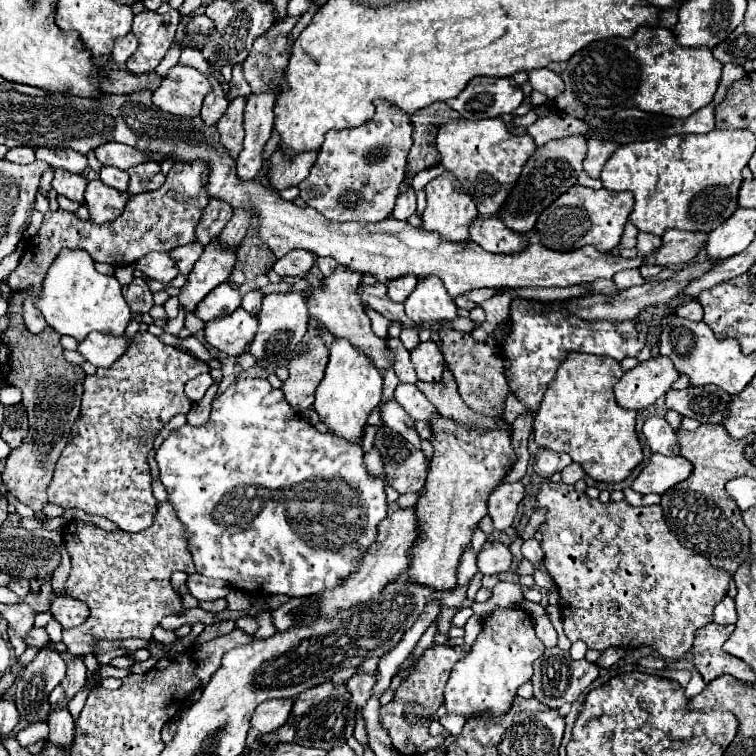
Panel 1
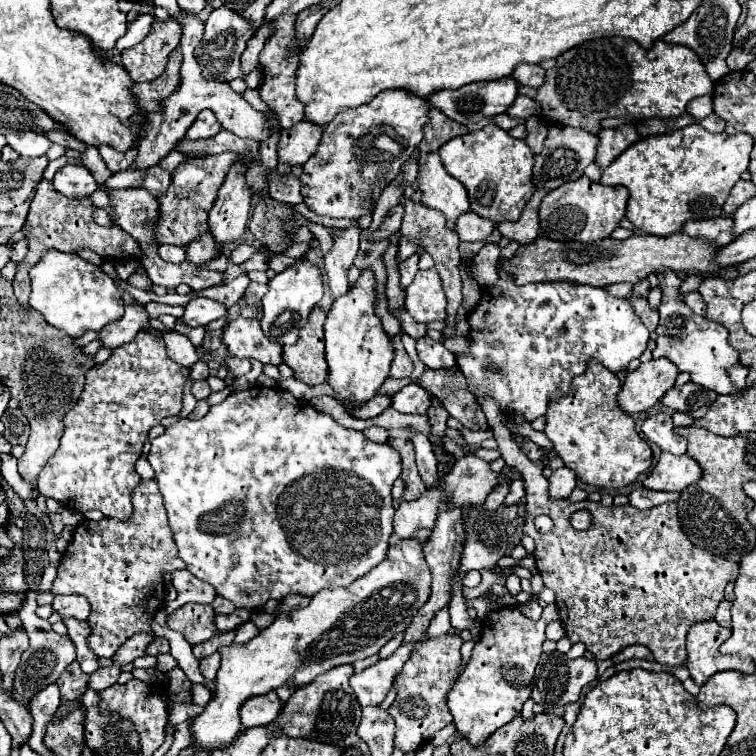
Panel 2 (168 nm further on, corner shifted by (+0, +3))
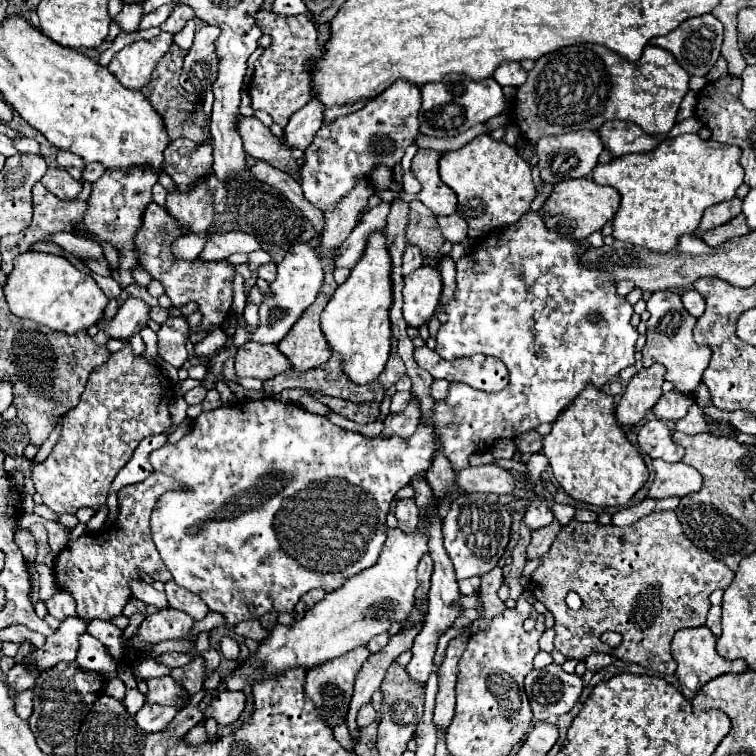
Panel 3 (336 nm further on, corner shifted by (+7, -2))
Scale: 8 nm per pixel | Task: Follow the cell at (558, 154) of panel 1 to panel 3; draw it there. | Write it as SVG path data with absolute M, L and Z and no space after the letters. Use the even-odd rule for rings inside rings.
M580 130L580 132L562 134L562 136L544 136L536 144L540 178L546 184L558 184L568 178L588 176L594 170L594 166L598 164L598 156L602 150L604 150L604 146L598 138L598 132L592 132L592 130Z

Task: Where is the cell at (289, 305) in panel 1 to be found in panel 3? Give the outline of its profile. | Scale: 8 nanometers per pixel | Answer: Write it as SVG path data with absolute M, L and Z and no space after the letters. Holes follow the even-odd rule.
M296 244L284 260L278 264L278 274L276 280L270 284L270 294L264 294L262 304L260 304L260 324L256 332L252 334L252 340L262 342L262 344L278 344L296 324L296 320L304 314L304 310L316 300L320 286L324 280L324 268L320 256L310 248L308 244Z

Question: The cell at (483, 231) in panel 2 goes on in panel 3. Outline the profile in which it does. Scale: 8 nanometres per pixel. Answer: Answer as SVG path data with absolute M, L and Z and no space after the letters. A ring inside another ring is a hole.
M450 214L450 216L438 216L438 224L442 228L442 234L448 242L456 244L456 242L464 242L468 240L468 224L464 218L460 218L458 214Z

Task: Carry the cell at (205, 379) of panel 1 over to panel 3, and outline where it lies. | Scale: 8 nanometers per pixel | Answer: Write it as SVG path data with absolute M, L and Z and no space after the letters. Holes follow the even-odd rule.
M196 386L196 388L192 388L190 392L184 394L184 400L192 406L192 404L200 404L204 400L204 396L206 396L206 388L204 386Z

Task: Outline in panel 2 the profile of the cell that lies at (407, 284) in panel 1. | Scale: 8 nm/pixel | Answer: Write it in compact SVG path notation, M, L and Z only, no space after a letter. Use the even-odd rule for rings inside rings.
M413 253L407 261L401 261L399 269L401 269L401 283L403 283L403 287L407 287L413 281L415 273L419 271L419 267L417 267L419 257L421 257L421 253Z

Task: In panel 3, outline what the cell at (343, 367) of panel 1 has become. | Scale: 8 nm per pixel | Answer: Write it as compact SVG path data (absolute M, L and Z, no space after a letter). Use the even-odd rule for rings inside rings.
M374 232L368 240L362 260L354 266L348 280L340 284L326 304L320 326L324 338L342 360L342 372L356 384L370 384L382 374L390 354L390 320L388 308L392 304L392 282L390 282L390 258L386 250L384 232Z

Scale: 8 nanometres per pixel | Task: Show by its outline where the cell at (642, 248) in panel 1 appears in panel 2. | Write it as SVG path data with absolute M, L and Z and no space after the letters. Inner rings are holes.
M665 271L659 275L659 287L663 291L663 301L659 305L659 325L657 325L657 347L653 351L653 359L659 359L659 357L665 357L669 359L671 363L677 365L679 371L687 371L691 375L691 381L705 387L705 389L711 389L715 393L735 393L739 391L743 385L745 385L745 377L747 377L747 369L743 365L739 365L737 361L737 351L729 345L727 341L727 333L723 331L721 325L715 325L713 321L709 321L707 317L703 315L695 315L683 301L683 295L679 293L681 289L681 279L671 273L671 271Z

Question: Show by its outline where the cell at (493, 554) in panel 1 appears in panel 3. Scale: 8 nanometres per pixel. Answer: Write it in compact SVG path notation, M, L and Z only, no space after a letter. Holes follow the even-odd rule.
M470 494L452 502L444 518L444 548L454 564L456 578L472 578L490 572L506 550L510 536L510 512L498 504L496 494Z

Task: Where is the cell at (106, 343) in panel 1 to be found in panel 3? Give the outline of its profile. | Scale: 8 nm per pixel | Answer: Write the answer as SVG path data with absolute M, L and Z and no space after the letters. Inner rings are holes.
M128 298L124 304L118 308L114 318L102 318L98 322L98 328L106 332L114 340L128 340L130 336L138 334L146 322L148 322L148 304L138 300L138 298Z

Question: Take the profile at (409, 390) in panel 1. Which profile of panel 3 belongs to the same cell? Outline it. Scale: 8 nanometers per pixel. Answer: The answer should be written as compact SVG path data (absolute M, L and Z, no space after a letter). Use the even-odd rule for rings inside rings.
M396 392L396 394L392 396L390 412L392 412L392 414L396 414L396 412L404 410L404 406L408 406L408 402L410 402L410 392Z

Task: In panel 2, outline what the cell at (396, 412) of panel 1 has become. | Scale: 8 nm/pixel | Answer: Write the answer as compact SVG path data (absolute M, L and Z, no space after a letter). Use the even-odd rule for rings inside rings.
M413 433L413 445L415 445L415 463L419 469L419 475L427 489L433 489L439 481L437 475L437 461L431 453L431 443L423 433Z

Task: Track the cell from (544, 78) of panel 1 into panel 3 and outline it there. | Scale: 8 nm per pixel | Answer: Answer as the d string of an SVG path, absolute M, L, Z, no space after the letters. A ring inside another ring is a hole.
M506 62L504 66L498 66L494 72L494 78L500 86L522 86L522 82L526 82L528 74L526 70L516 64L516 62Z

